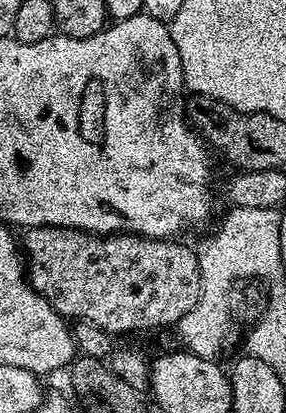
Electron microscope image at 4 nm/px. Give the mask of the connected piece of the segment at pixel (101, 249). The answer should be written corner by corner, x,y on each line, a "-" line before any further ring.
30,227
23,235
23,251
27,256
27,278
34,289
48,301
59,314
66,320
76,321
86,319
95,325
99,325
106,333
114,337
120,335
133,335
136,331
153,331
156,327
172,328
183,317
183,313
191,313
199,301
201,292
201,274
199,273
199,261
197,251
194,248
184,247
173,239
148,239
145,235
136,233
114,233
112,235
95,235
88,231
76,231
70,227

